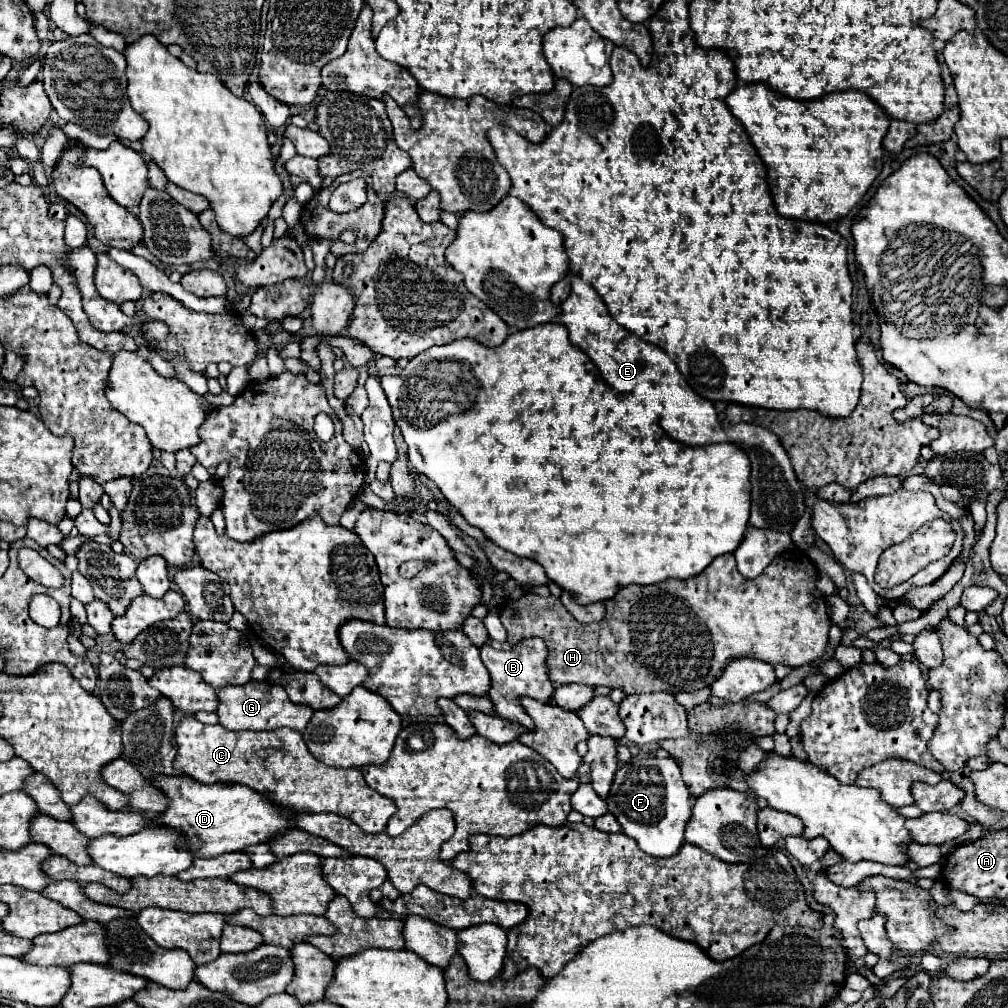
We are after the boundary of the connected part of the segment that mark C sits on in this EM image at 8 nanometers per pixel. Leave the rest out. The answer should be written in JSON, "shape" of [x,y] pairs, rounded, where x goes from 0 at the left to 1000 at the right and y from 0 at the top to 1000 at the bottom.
{"shape":[[[183,710],[175,722],[173,762],[200,776],[242,778],[258,788],[274,788],[272,798],[294,808],[335,808],[355,817],[363,827],[381,825],[385,812],[393,806],[389,794],[373,788],[353,762],[327,762],[306,748],[300,728],[288,722],[270,726],[228,726],[222,720],[206,720],[192,710]]]}

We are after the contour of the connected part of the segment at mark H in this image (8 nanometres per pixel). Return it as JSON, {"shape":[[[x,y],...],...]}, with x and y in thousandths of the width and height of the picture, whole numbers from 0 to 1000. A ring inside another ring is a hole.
{"shape":[[[780,546],[778,550],[770,552],[762,562],[760,565],[748,573],[748,575],[740,575],[732,565],[730,565],[730,556],[726,550],[718,550],[714,554],[710,554],[698,567],[694,567],[692,571],[687,571],[683,575],[659,575],[659,577],[653,577],[653,579],[645,579],[645,581],[619,581],[609,593],[601,595],[601,611],[597,617],[589,617],[589,619],[573,619],[569,615],[569,611],[560,603],[560,599],[550,593],[550,591],[544,591],[544,593],[538,593],[534,589],[520,589],[516,591],[514,595],[510,597],[504,597],[502,603],[496,607],[496,615],[504,627],[504,637],[508,639],[514,639],[522,633],[528,633],[528,631],[534,631],[542,637],[544,641],[544,661],[546,661],[546,675],[554,681],[558,679],[585,679],[585,681],[605,681],[605,683],[615,683],[619,685],[621,688],[637,688],[637,687],[665,687],[665,688],[673,688],[673,687],[688,687],[688,685],[694,685],[694,683],[700,683],[700,681],[706,681],[706,677],[710,673],[714,673],[714,669],[718,667],[718,663],[722,661],[724,655],[728,653],[750,653],[750,655],[756,655],[756,657],[762,657],[762,659],[778,659],[778,661],[784,661],[784,663],[792,663],[792,661],[798,661],[798,659],[804,659],[808,655],[812,655],[817,647],[819,647],[819,641],[821,641],[821,625],[823,625],[823,611],[819,607],[819,597],[817,597],[817,591],[812,587],[810,583],[810,575],[812,575],[812,567],[810,567],[810,562],[806,563],[804,560],[806,556],[802,554],[802,550],[798,550],[796,546]]]}

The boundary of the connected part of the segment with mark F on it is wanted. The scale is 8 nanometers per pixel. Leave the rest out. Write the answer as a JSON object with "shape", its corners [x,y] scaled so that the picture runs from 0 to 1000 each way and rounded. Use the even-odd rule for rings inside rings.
{"shape":[[[633,752],[613,762],[601,798],[603,804],[611,808],[617,825],[629,831],[637,845],[651,851],[663,851],[679,837],[679,823],[687,812],[688,792],[677,776],[675,762],[667,752]]]}

